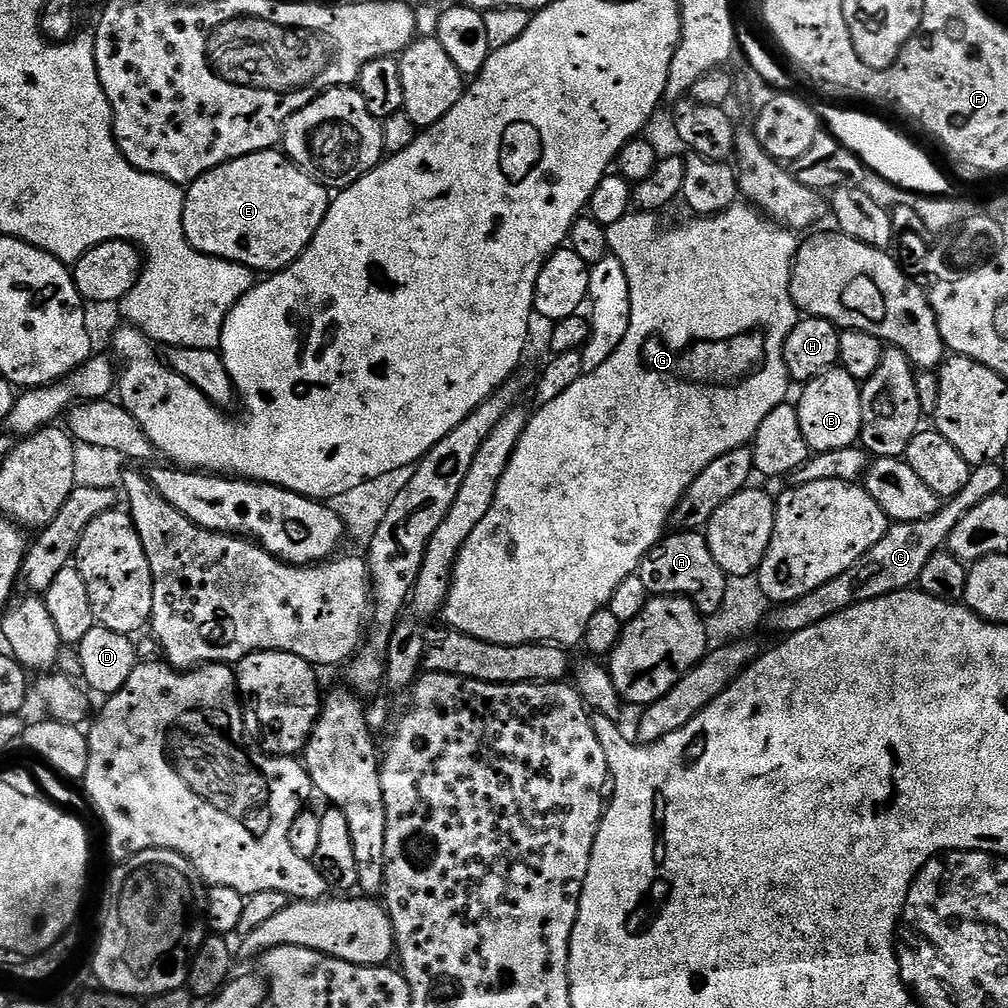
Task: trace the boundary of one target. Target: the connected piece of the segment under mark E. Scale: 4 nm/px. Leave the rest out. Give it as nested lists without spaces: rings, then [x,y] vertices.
[[[267,148],[211,168],[202,178],[187,185],[184,233],[190,246],[202,254],[240,264],[256,274],[271,274],[288,268],[310,246],[318,226],[326,218],[329,203],[329,189],[301,170],[283,151]]]

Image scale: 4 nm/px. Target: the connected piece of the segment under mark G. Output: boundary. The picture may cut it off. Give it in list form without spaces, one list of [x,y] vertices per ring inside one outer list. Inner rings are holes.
[[[747,202],[731,204],[726,211],[719,212],[716,216],[689,219],[689,224],[680,224],[677,228],[660,228],[660,224],[656,220],[659,219],[653,213],[633,210],[627,212],[622,218],[618,218],[618,222],[607,225],[606,242],[608,243],[609,253],[616,256],[619,262],[622,262],[622,267],[626,270],[626,279],[629,282],[630,328],[623,338],[622,344],[614,350],[614,354],[611,354],[610,358],[607,358],[602,366],[598,367],[598,370],[584,374],[582,378],[578,378],[578,382],[574,382],[574,386],[570,386],[570,390],[565,390],[564,393],[558,394],[558,398],[554,398],[554,402],[539,405],[535,409],[537,412],[533,411],[529,415],[526,430],[522,434],[522,438],[518,438],[518,446],[506,466],[506,474],[502,474],[502,482],[498,482],[498,494],[494,494],[494,506],[490,506],[490,510],[486,510],[486,518],[482,518],[482,522],[478,522],[478,526],[474,526],[474,534],[470,534],[470,538],[466,538],[466,542],[458,554],[456,565],[452,571],[452,583],[448,585],[448,600],[442,609],[442,616],[445,616],[448,619],[445,621],[451,627],[459,630],[459,632],[465,632],[474,638],[485,640],[491,644],[539,644],[541,642],[551,642],[561,646],[569,646],[568,644],[576,643],[579,645],[586,634],[590,618],[594,617],[594,614],[598,611],[609,607],[611,598],[614,596],[618,586],[621,586],[626,578],[639,573],[640,564],[644,561],[645,556],[660,543],[666,529],[669,527],[672,512],[683,498],[684,491],[694,482],[697,474],[702,470],[706,470],[706,466],[710,466],[710,462],[714,462],[714,458],[722,458],[722,454],[726,454],[730,450],[745,447],[755,437],[758,426],[762,426],[762,418],[766,418],[766,414],[770,414],[770,410],[774,410],[779,404],[783,404],[789,399],[788,384],[790,385],[790,377],[784,361],[784,343],[790,334],[790,330],[794,330],[798,319],[798,309],[791,298],[792,268],[798,247],[797,238],[795,240],[792,237],[795,235],[789,229],[781,228],[780,225],[769,220],[759,208]]]

